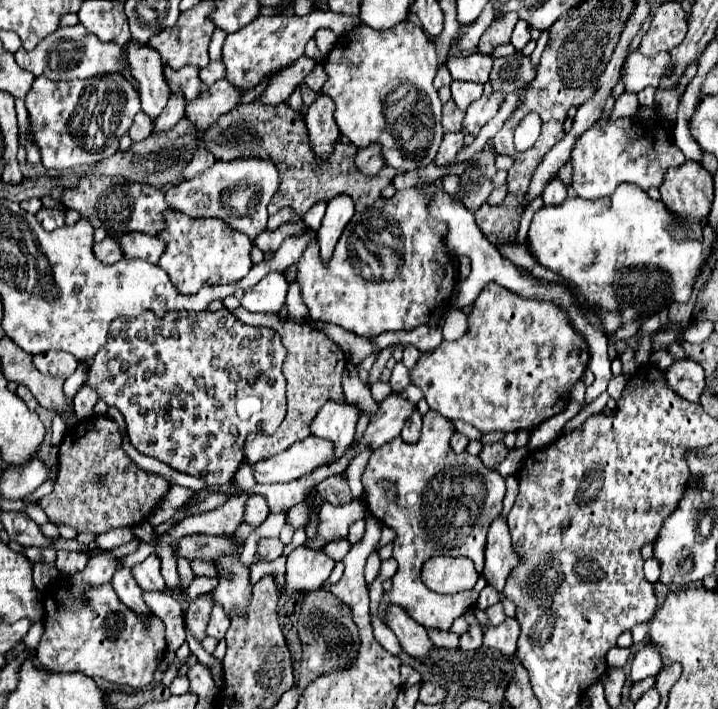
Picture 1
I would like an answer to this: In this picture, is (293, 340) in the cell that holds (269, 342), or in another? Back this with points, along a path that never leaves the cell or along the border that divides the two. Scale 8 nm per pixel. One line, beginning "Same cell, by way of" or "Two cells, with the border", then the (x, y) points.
Two cells, with the border (232, 310), (243, 323), (270, 327), (281, 336), (286, 349), (286, 359), (282, 368), (286, 379), (286, 417), (283, 421)

